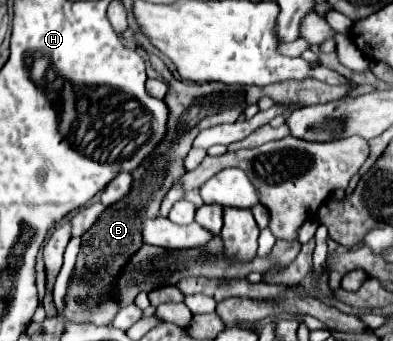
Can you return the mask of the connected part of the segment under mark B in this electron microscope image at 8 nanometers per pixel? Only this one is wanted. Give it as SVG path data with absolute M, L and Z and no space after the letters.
M150 55L150 63L156 73L160 73L164 79L170 81L170 91L164 97L172 113L172 121L168 121L168 141L164 141L164 145L160 145L160 149L156 149L156 153L152 153L152 157L148 157L148 161L144 161L140 169L132 171L132 177L134 177L132 197L126 197L124 201L120 201L120 205L110 205L100 215L96 225L88 233L82 235L82 247L76 259L76 273L74 273L76 283L70 283L68 295L66 295L68 317L76 317L76 321L92 321L96 325L112 323L112 317L116 315L118 305L116 301L112 301L112 297L108 297L108 285L112 277L118 273L118 269L124 267L128 257L136 249L140 249L142 217L144 219L156 217L160 209L160 201L164 199L168 189L174 185L176 177L182 177L186 173L182 161L186 153L190 151L190 143L200 129L238 121L244 109L248 105L256 105L262 97L270 97L276 105L304 107L304 105L316 105L324 101L342 99L350 93L348 85L328 87L320 81L282 81L280 85L266 85L264 89L244 87L244 85L230 87L224 83L186 83L186 81L176 81L172 75L166 77L166 65L158 57Z

